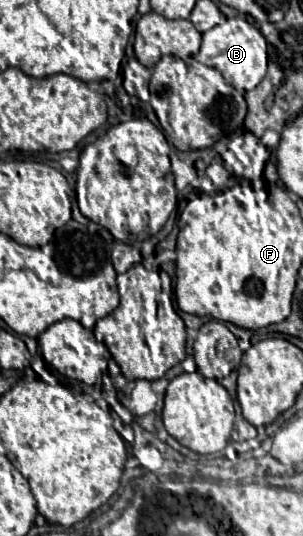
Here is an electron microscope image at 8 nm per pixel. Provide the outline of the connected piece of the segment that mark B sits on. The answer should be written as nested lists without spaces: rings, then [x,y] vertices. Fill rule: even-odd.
[[[235,16],[235,18],[225,20],[223,24],[217,24],[211,30],[203,32],[203,42],[201,42],[197,60],[205,66],[217,68],[223,74],[223,78],[231,86],[235,86],[239,92],[247,92],[247,90],[253,90],[267,74],[269,61],[267,42],[253,24],[249,24],[241,16]]]

